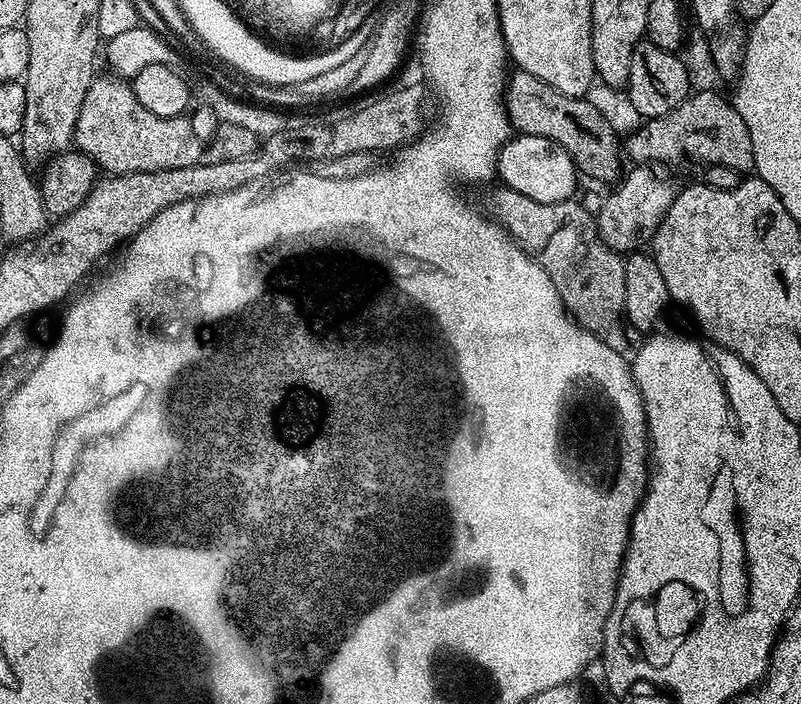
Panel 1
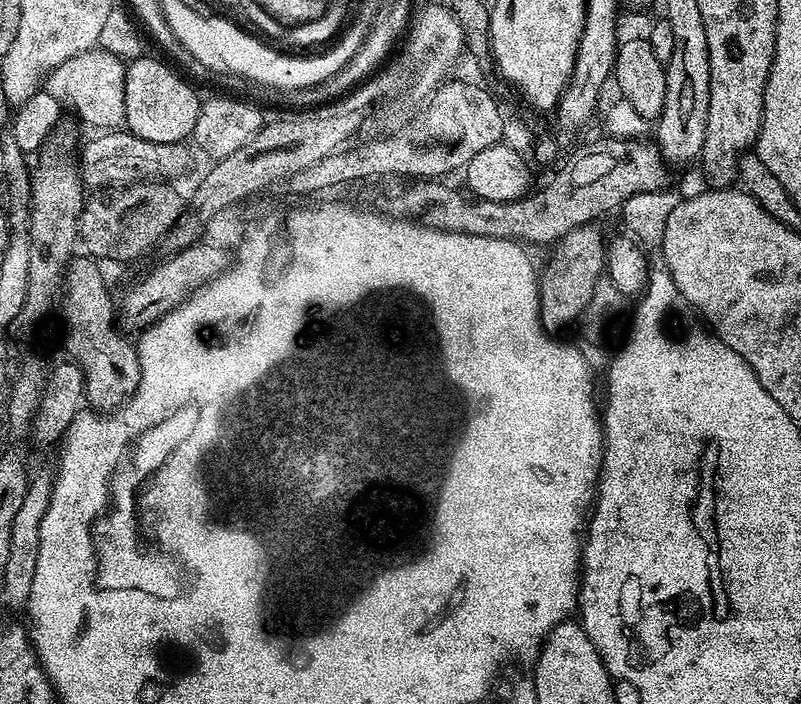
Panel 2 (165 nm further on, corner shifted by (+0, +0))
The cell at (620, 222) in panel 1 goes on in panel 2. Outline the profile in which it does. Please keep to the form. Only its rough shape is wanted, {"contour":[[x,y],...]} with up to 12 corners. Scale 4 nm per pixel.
{"contour":[[595,223],[570,230],[542,268],[540,323],[549,334],[589,311],[606,272]]}

